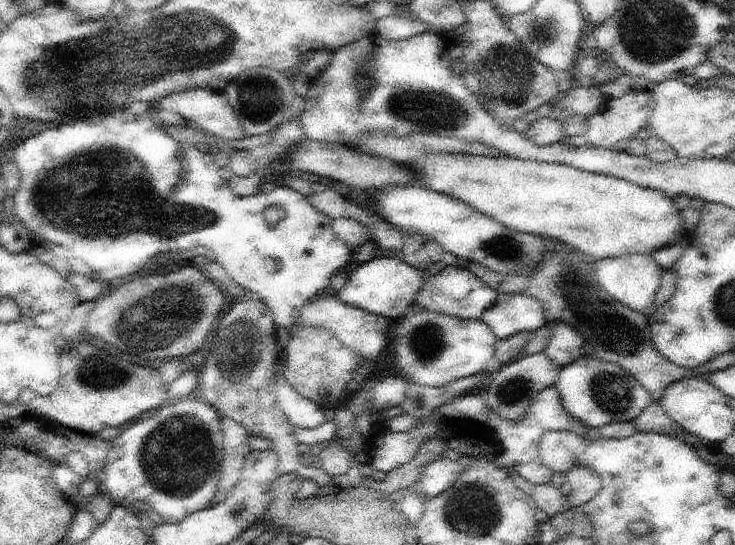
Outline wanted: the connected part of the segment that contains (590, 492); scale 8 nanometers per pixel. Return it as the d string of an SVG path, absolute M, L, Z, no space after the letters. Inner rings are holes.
M584 465L573 466L567 472L567 481L571 486L568 496L571 506L586 504L591 501L602 488L601 478L593 468Z

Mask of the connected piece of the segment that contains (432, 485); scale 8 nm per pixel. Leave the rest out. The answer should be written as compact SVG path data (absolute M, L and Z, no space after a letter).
M444 456L427 464L421 478L427 498L446 492L466 469L467 467L458 461Z

